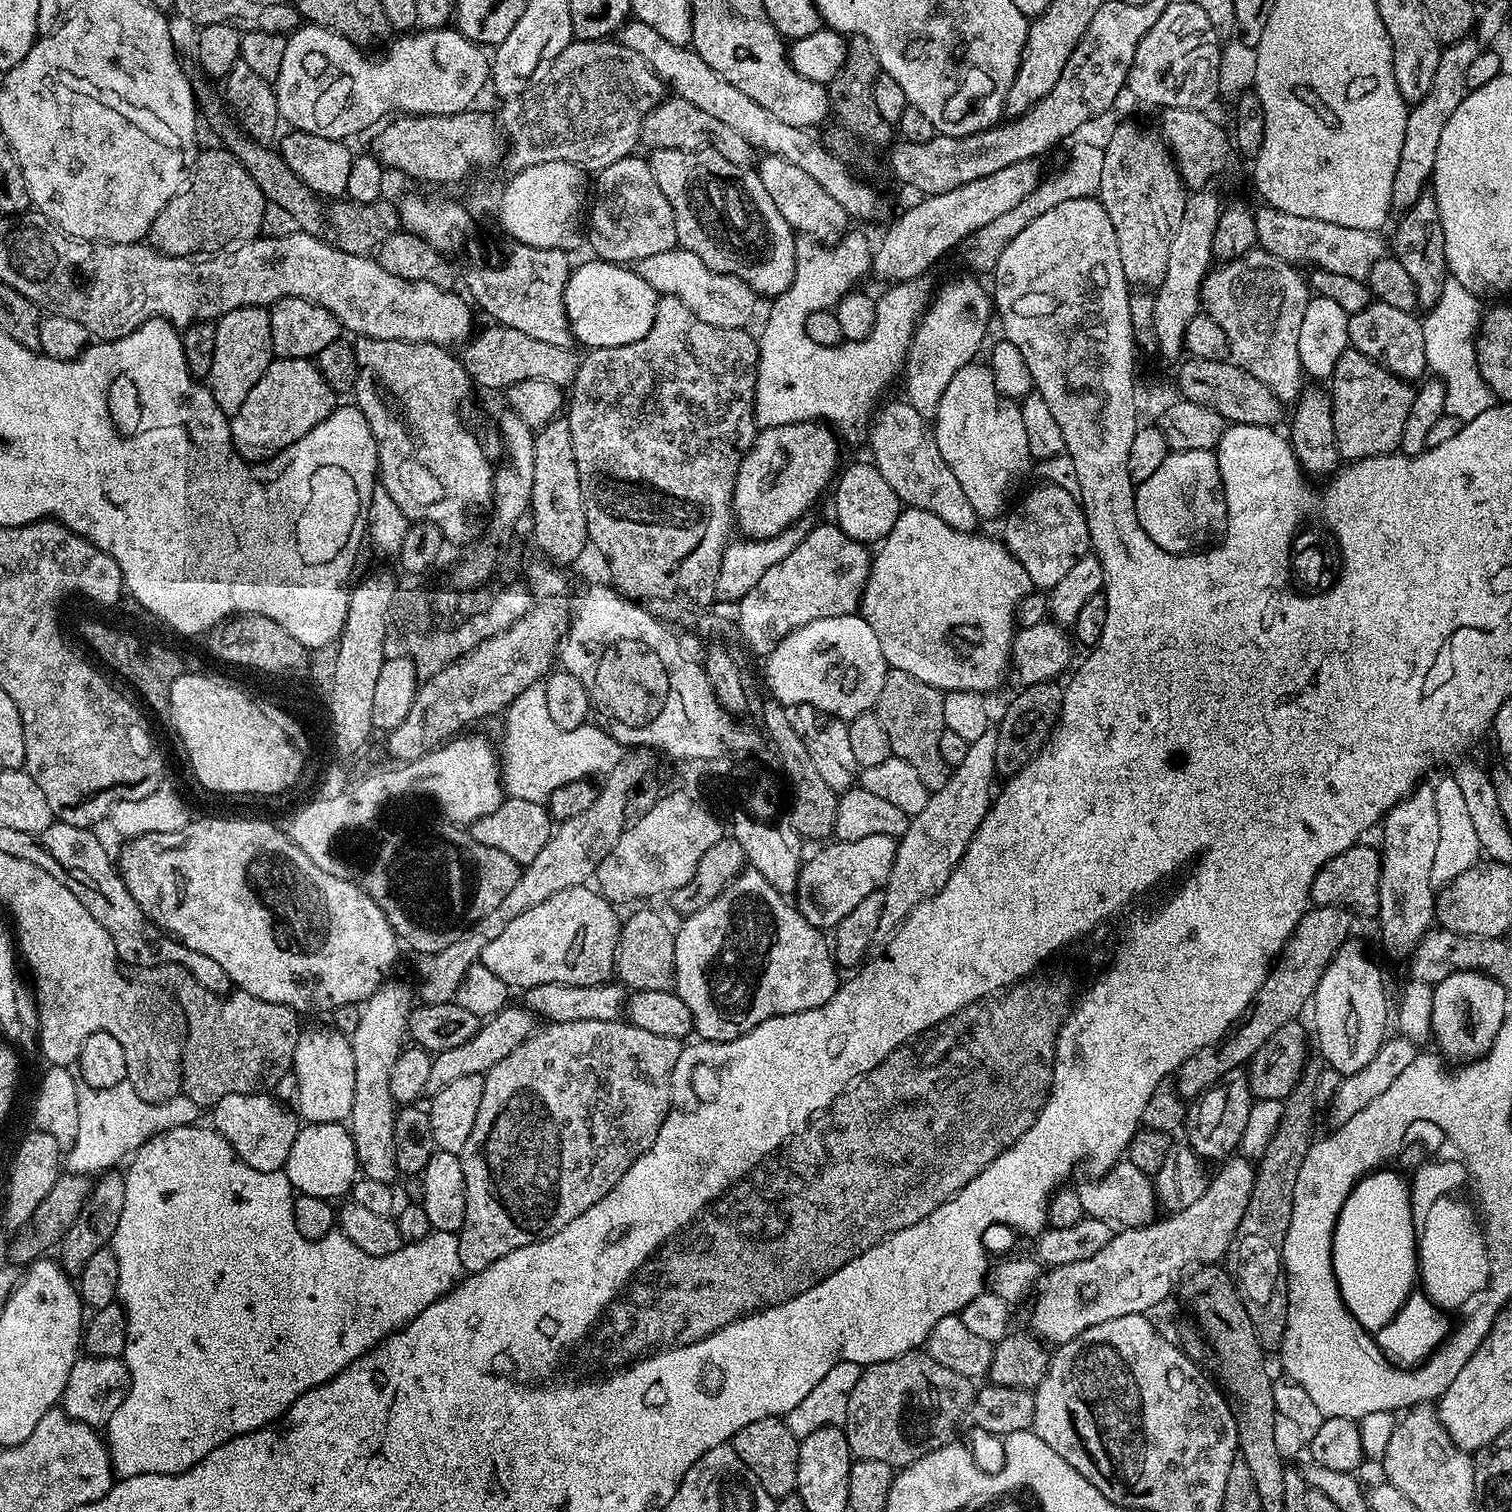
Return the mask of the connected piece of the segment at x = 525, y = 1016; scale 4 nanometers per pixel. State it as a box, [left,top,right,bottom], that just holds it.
[424,1006,538,1094]

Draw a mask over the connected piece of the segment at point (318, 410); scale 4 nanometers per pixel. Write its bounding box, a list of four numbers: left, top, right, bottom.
[230,358,338,464]

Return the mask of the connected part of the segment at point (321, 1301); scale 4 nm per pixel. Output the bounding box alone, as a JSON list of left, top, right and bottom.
[106,1123,435,1478]

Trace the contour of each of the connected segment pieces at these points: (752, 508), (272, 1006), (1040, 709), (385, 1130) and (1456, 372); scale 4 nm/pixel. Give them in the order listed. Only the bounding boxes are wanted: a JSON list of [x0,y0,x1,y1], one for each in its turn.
[[732,420,842,540],[126,964,302,1110],[995,680,1064,778],[346,982,414,1184],[1422,279,1494,421]]

